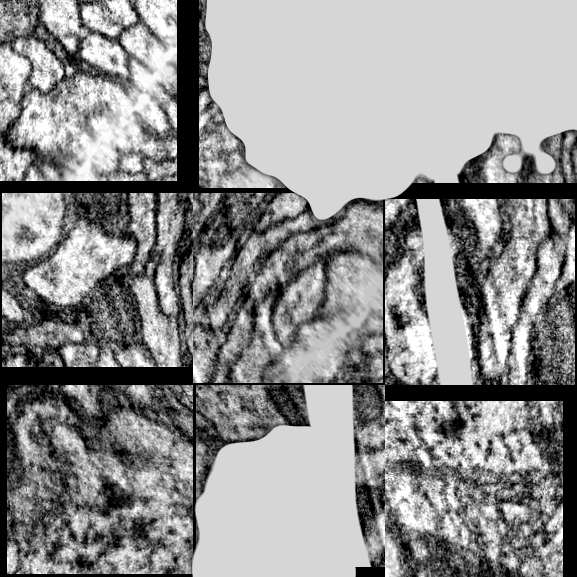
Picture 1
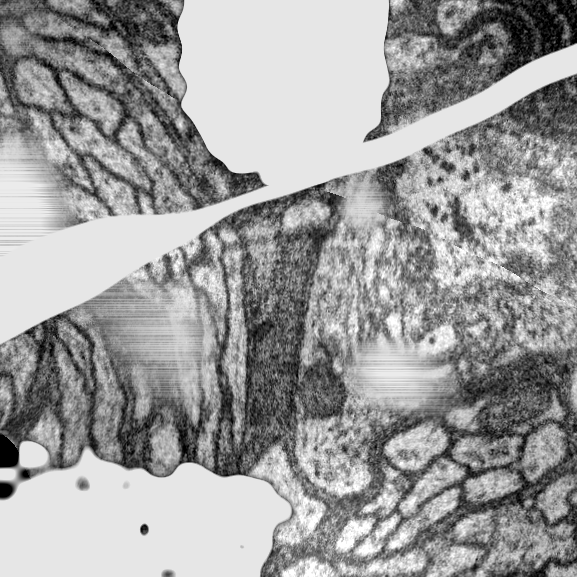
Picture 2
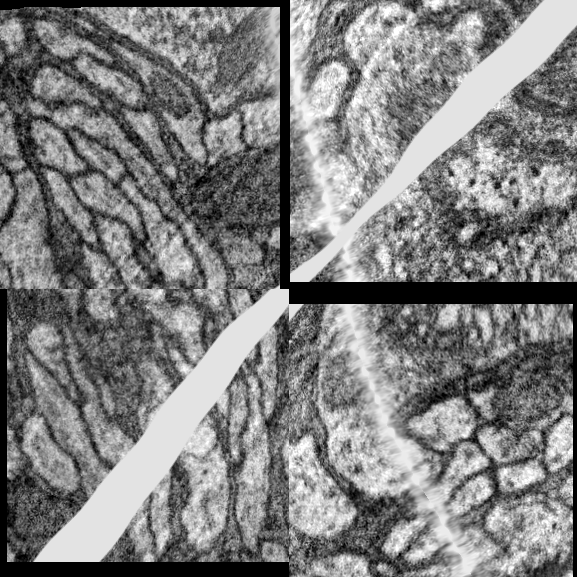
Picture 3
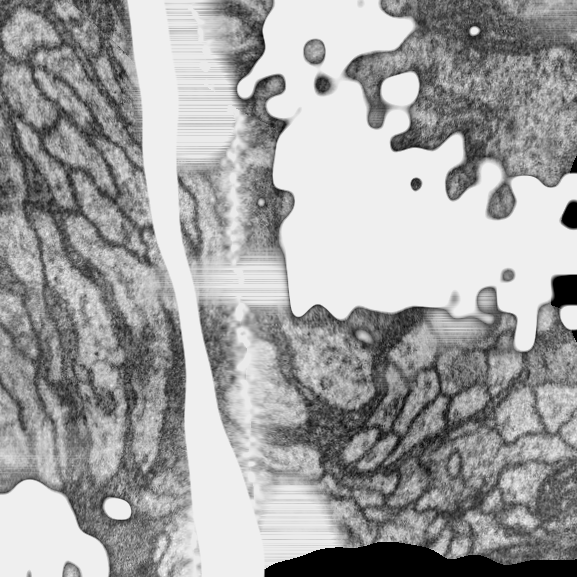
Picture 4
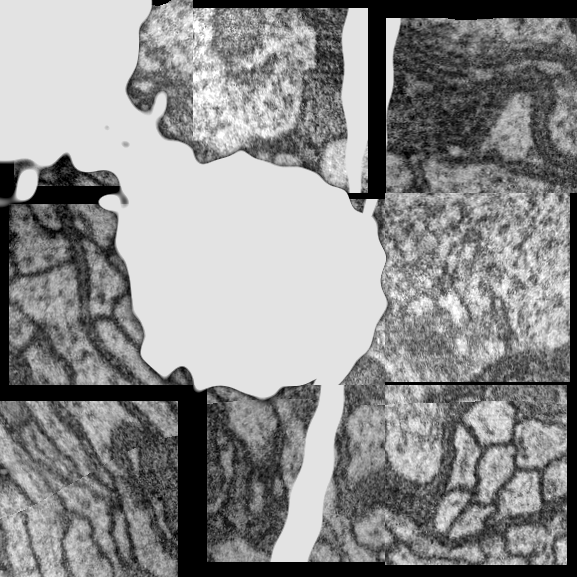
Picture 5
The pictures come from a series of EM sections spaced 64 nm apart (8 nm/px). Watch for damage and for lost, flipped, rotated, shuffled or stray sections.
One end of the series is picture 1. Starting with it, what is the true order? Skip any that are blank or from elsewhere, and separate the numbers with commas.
1, 2, 3, 4, 5

